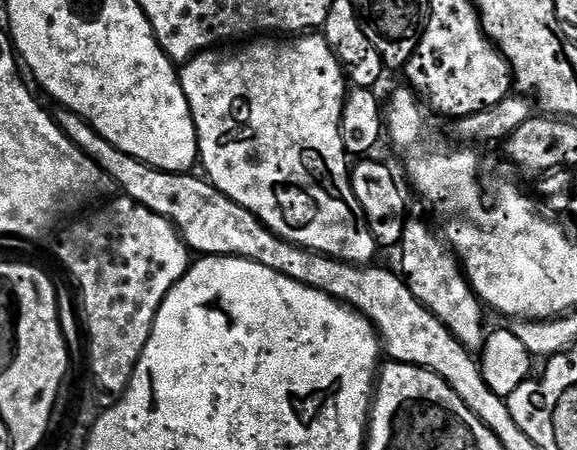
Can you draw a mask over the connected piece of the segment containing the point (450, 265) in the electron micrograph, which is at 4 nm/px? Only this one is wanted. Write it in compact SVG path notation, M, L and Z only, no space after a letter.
M408 220L403 238L399 241L397 252L403 260L402 276L409 291L424 305L436 319L458 339L468 351L475 355L483 348L488 330L483 329L485 306L478 295L471 290L467 274L463 272L459 258L445 244L444 238L435 233L423 221Z

